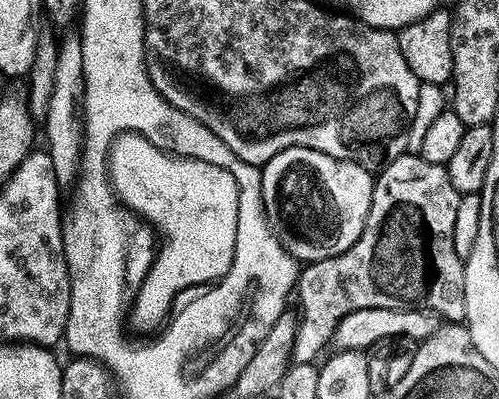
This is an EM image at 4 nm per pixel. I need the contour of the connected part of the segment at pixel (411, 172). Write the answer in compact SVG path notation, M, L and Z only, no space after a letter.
M416 152L397 153L391 161L387 163L381 174L375 175L372 183L373 200L386 200L382 204L382 208L376 208L374 214L368 214L366 220L372 222L364 224L370 226L366 228L366 234L362 236L360 244L352 246L360 246L362 254L358 260L360 264L350 264L354 260L343 258L342 255L334 254L330 256L330 264L326 264L326 258L320 262L313 262L305 265L298 274L298 294L300 290L300 310L302 317L298 322L296 339L292 345L292 362L311 362L317 356L316 353L324 346L324 338L331 339L333 337L336 324L340 319L344 318L350 312L366 308L366 304L374 304L374 296L372 296L372 280L370 280L370 272L368 272L368 258L366 258L366 248L374 242L374 228L376 228L376 218L382 216L382 210L386 210L384 206L396 202L396 200L412 200L416 204L424 204L424 206L432 206L430 212L430 234L432 234L432 242L434 242L434 260L438 264L440 270L440 284L448 282L448 316L463 315L464 312L464 258L454 248L452 243L452 229L454 228L454 220L456 219L456 209L461 200L461 195L457 194L456 189L448 182L448 171L444 166L438 164L430 164L425 158L420 157Z

